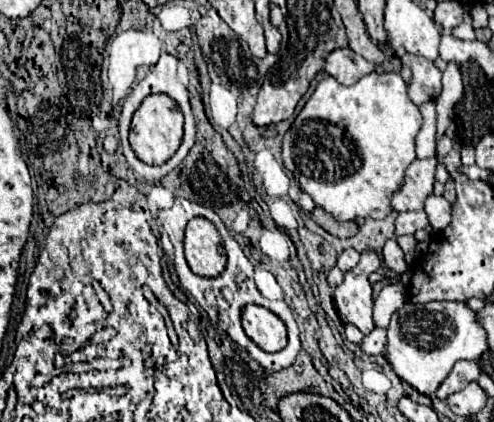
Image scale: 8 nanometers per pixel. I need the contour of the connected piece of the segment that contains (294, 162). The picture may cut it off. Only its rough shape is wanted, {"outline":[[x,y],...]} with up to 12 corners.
{"outline":[[399,74],[319,82],[283,164],[335,220],[385,218],[421,112]]}

